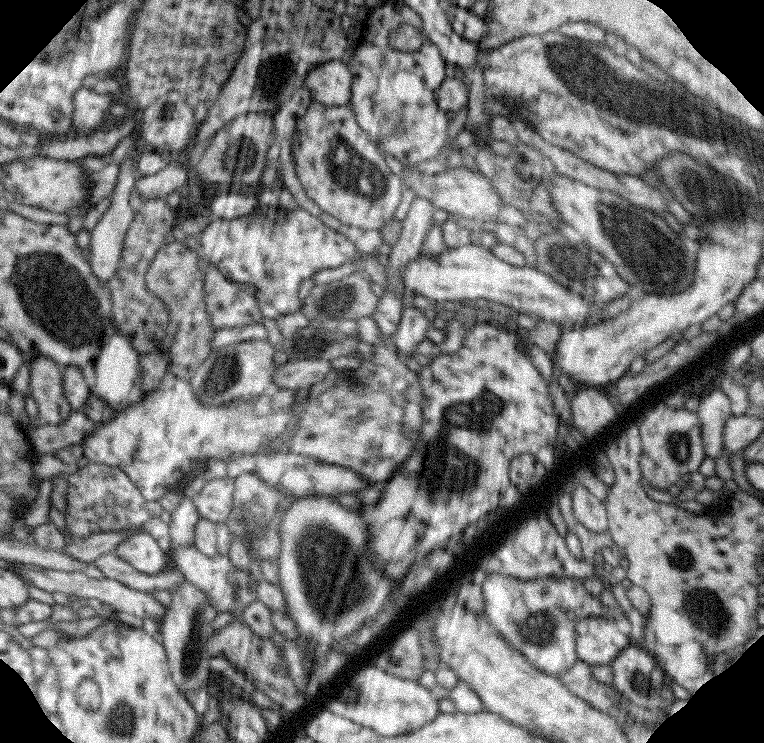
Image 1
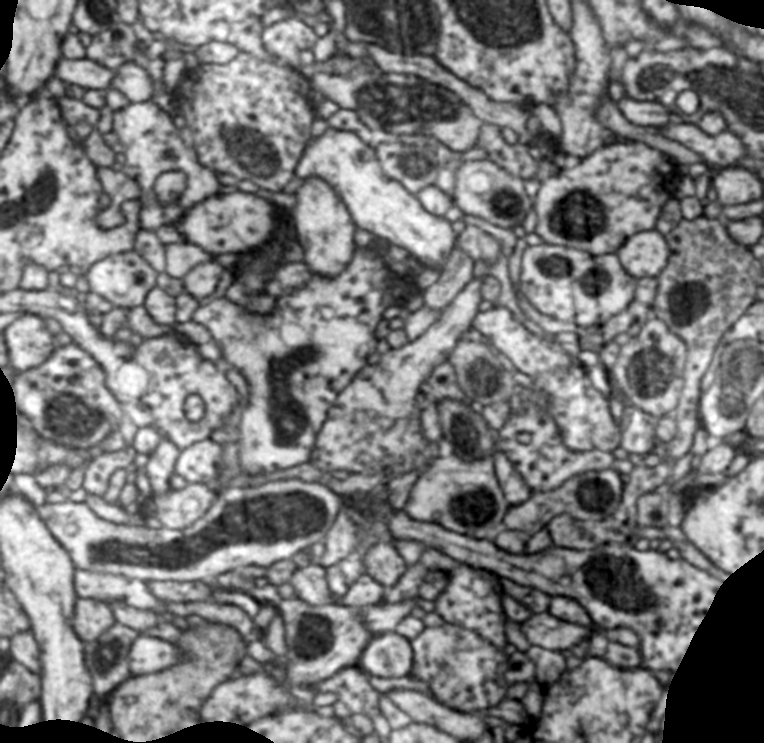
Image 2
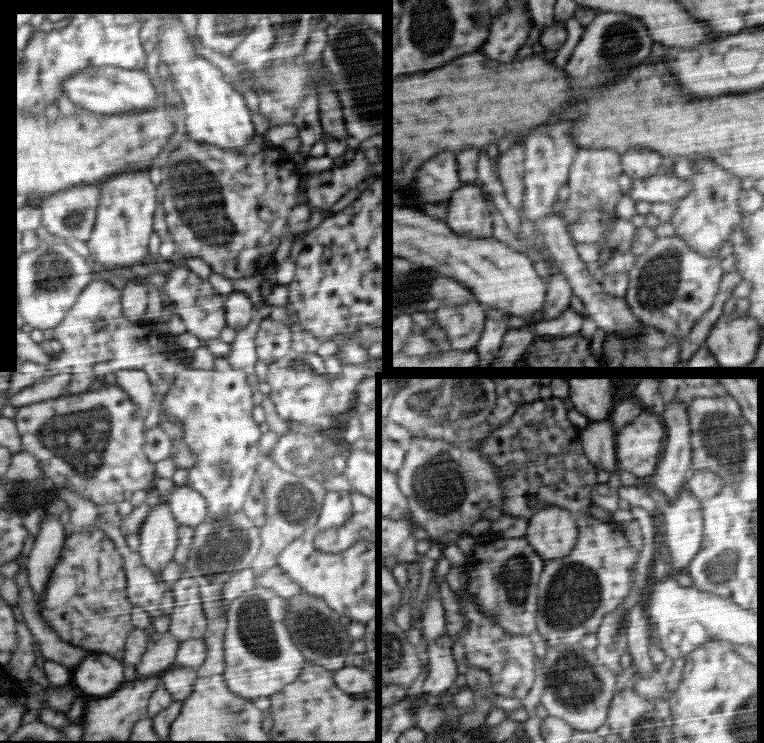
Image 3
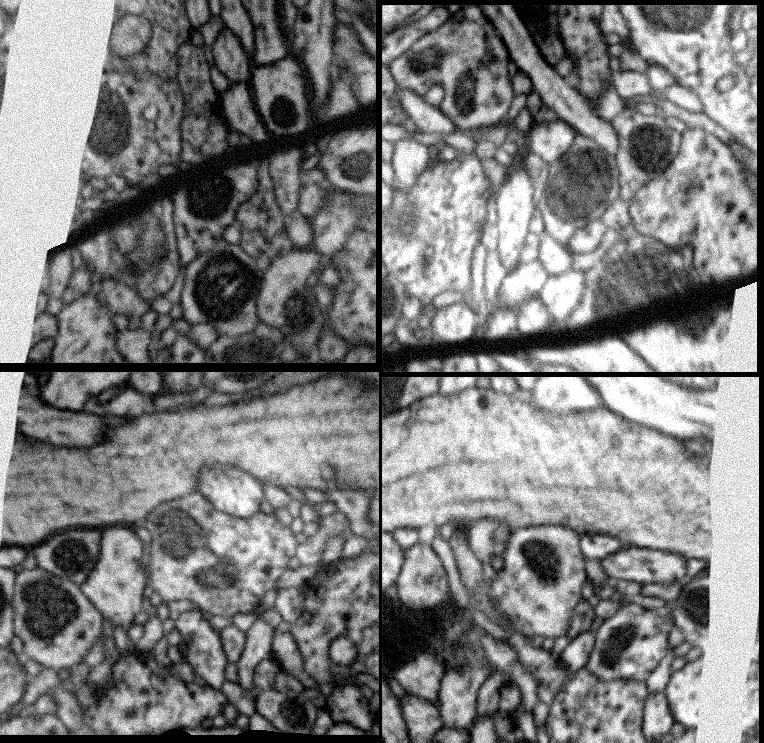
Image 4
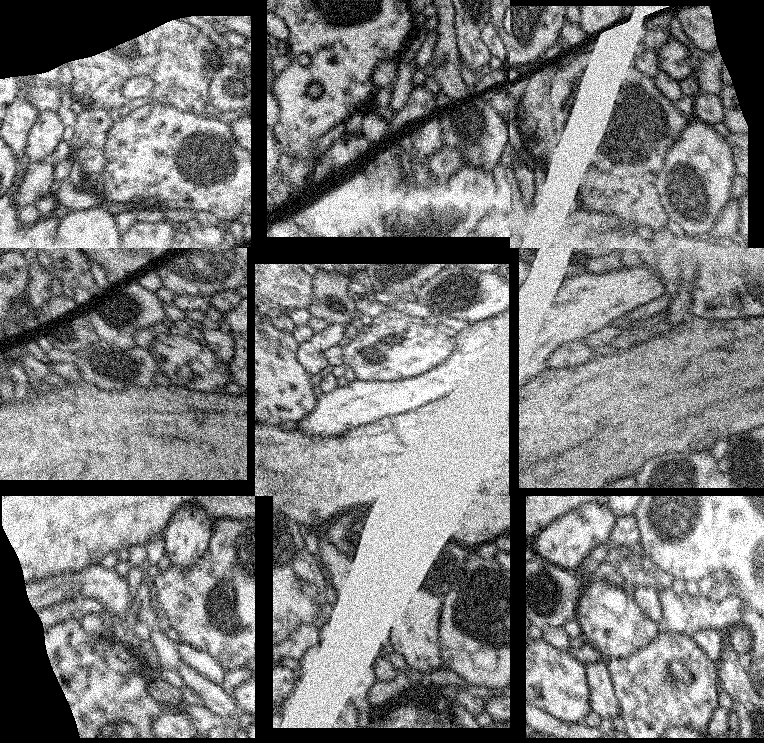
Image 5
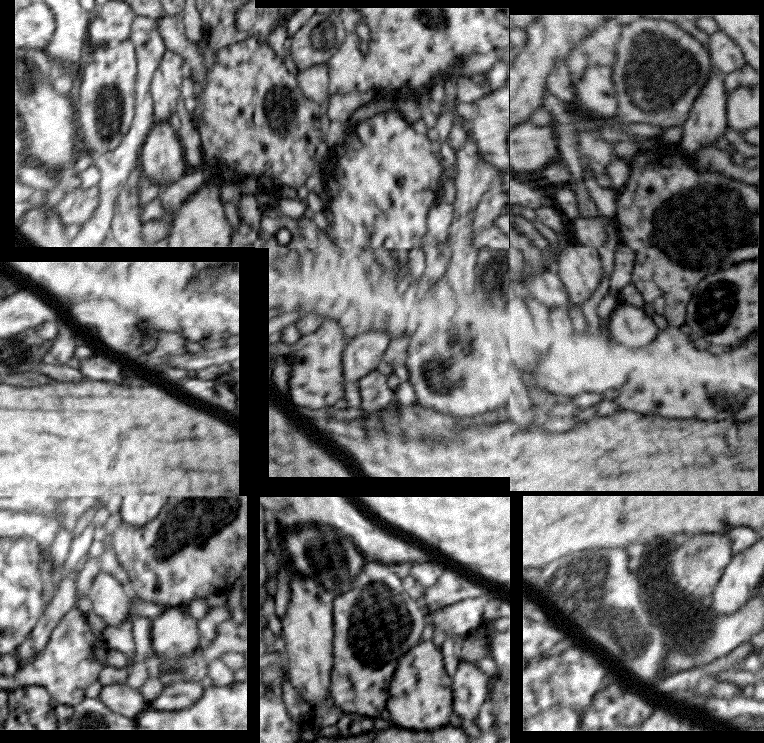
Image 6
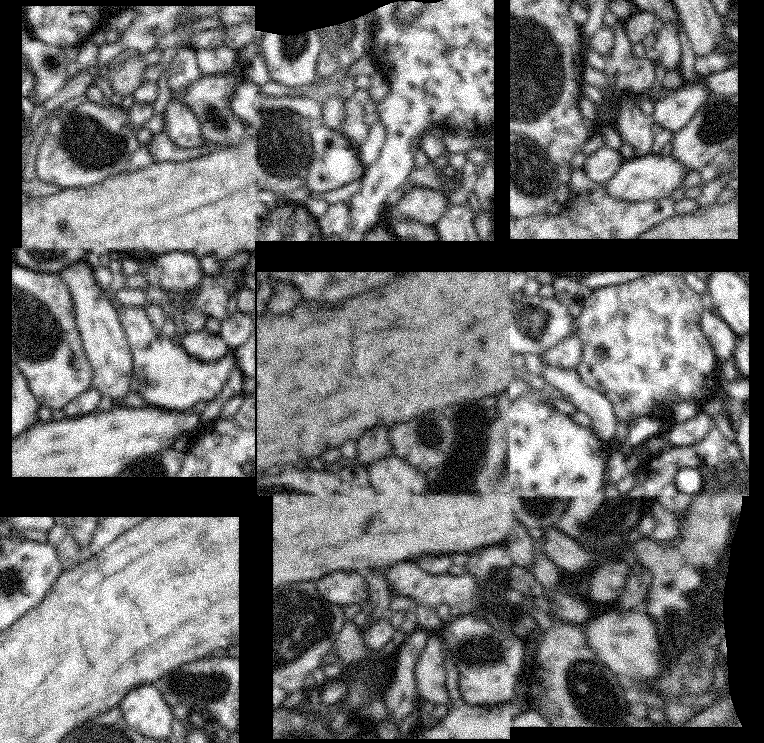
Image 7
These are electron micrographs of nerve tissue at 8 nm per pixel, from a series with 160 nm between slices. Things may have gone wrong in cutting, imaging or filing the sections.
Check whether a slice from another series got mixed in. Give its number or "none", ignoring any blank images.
none

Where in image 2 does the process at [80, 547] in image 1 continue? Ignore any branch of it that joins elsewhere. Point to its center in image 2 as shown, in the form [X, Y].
[435, 739]

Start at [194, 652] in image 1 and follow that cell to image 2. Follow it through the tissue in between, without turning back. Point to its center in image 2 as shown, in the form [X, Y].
[322, 640]

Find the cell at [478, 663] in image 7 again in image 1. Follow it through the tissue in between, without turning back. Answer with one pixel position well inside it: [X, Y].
[598, 642]

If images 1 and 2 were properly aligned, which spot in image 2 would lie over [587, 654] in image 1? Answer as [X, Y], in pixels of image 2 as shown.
[16, 370]

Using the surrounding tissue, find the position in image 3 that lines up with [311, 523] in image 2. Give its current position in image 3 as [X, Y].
[609, 29]

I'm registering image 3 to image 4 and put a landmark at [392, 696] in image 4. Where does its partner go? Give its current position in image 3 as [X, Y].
[445, 320]

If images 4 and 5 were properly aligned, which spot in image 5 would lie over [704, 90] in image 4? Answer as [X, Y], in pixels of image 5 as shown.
[335, 93]

